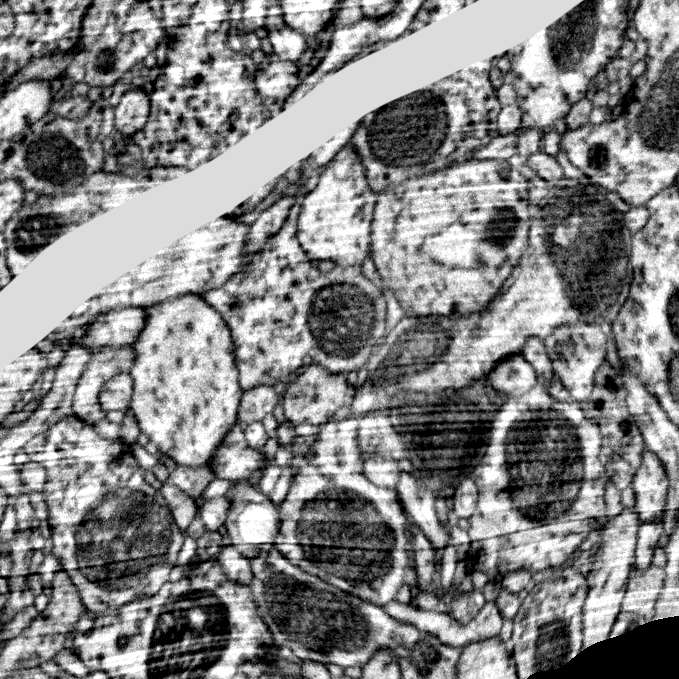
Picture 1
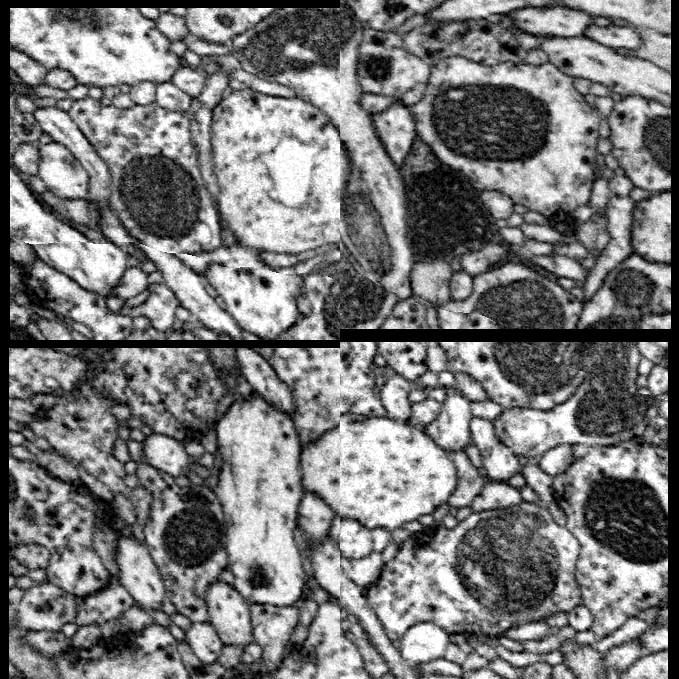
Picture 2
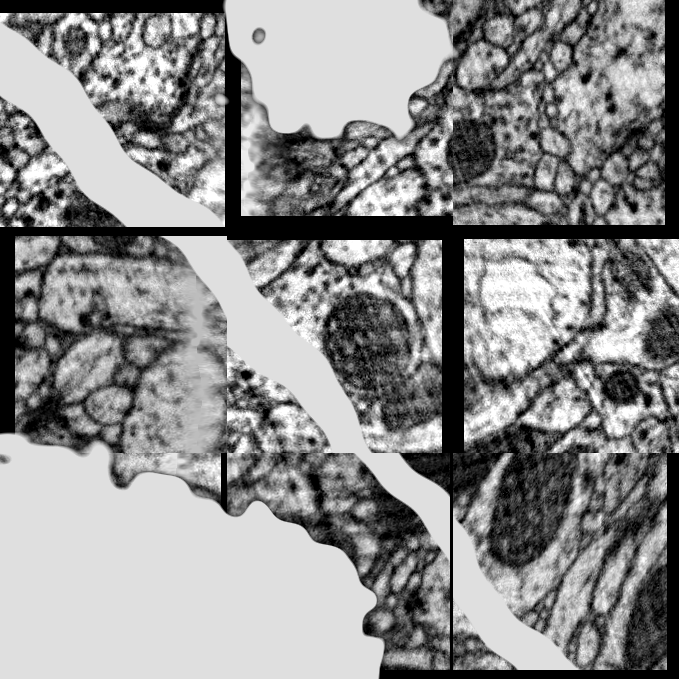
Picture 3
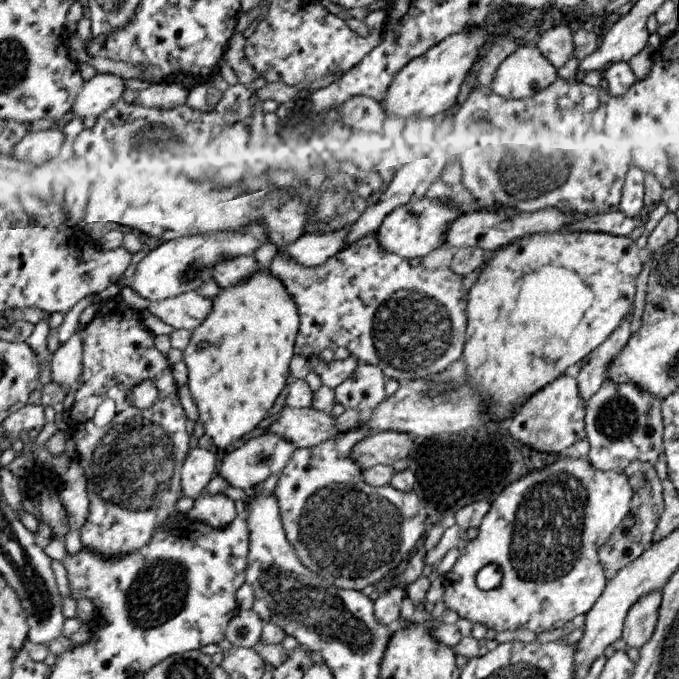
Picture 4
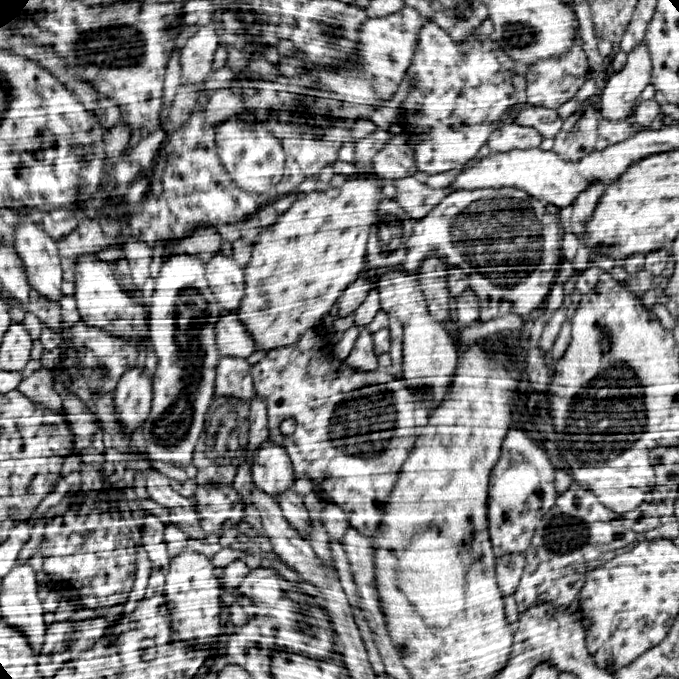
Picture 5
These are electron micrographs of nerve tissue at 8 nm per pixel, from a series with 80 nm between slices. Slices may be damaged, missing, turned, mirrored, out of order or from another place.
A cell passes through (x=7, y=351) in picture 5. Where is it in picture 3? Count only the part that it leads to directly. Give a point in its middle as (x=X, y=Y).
(x=45, y=170)

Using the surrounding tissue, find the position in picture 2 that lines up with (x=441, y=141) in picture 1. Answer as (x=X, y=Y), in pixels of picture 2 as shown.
(x=181, y=166)

